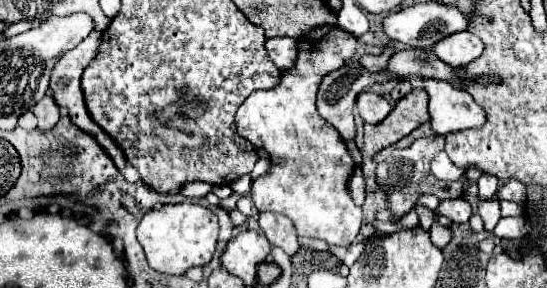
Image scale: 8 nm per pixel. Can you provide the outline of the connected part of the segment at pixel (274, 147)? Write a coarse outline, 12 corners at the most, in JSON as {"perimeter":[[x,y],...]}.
{"perimeter":[[321,26],[295,68],[237,110],[237,134],[271,156],[259,212],[349,246],[361,208],[353,158],[315,110],[355,36]]}

